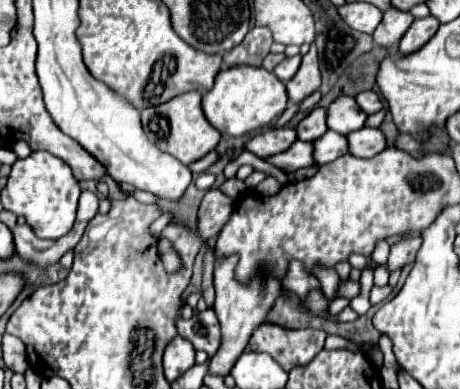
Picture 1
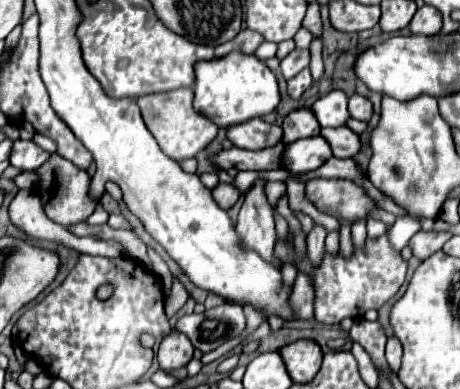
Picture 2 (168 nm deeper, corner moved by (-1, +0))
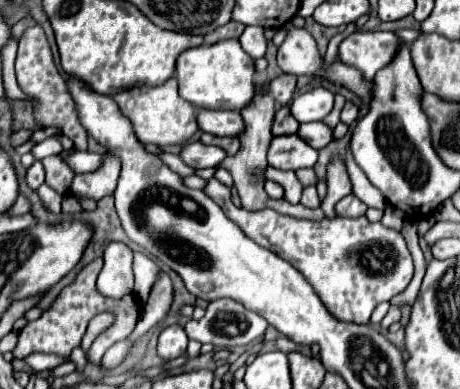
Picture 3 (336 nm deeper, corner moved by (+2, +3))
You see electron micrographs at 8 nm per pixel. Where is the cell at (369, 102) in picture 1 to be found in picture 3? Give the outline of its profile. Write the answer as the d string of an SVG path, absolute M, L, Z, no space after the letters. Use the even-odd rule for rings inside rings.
M347 102L347 104L343 106L343 112L341 112L341 122L347 124L347 126L351 126L351 124L355 122L355 118L357 118L357 112L359 112L359 108L357 108L355 104Z

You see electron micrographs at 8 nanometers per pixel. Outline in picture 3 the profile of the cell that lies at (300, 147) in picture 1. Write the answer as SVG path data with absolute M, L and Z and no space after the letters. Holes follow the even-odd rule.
M189 142L179 152L181 160L191 168L213 168L217 166L227 154L217 146L205 146L201 142Z

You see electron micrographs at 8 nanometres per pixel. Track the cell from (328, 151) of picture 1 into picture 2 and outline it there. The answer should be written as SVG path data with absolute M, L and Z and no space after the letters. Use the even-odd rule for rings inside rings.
M322 135L298 139L290 145L286 145L284 151L284 169L290 169L294 173L312 171L318 169L322 163L326 163L332 157L330 145Z

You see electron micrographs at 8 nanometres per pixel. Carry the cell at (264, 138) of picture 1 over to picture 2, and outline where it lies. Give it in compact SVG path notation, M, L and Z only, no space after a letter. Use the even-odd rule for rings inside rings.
M250 119L228 129L228 139L240 149L266 149L280 143L284 137L282 127L268 125L262 119Z

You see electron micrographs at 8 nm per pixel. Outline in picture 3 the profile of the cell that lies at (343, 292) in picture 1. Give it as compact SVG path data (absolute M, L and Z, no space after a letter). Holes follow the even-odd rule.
M215 178L207 180L203 192L217 202L253 242L297 266L331 314L339 316L339 320L359 324L369 322L375 306L389 302L393 296L403 292L413 278L413 258L401 232L385 228L381 222L369 222L367 216L335 216L333 219L314 221L283 216L271 208L251 212L233 206L231 190Z

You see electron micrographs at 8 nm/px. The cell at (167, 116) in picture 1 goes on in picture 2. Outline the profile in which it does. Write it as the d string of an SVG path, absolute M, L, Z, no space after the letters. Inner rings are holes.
M186 87L168 91L168 93L144 95L142 99L138 99L138 107L142 111L148 131L154 135L162 151L176 161L196 157L202 149L206 149L216 139L216 133L218 133L218 127L210 123L210 119L194 111L192 101L194 101L194 93L192 89L186 89Z

